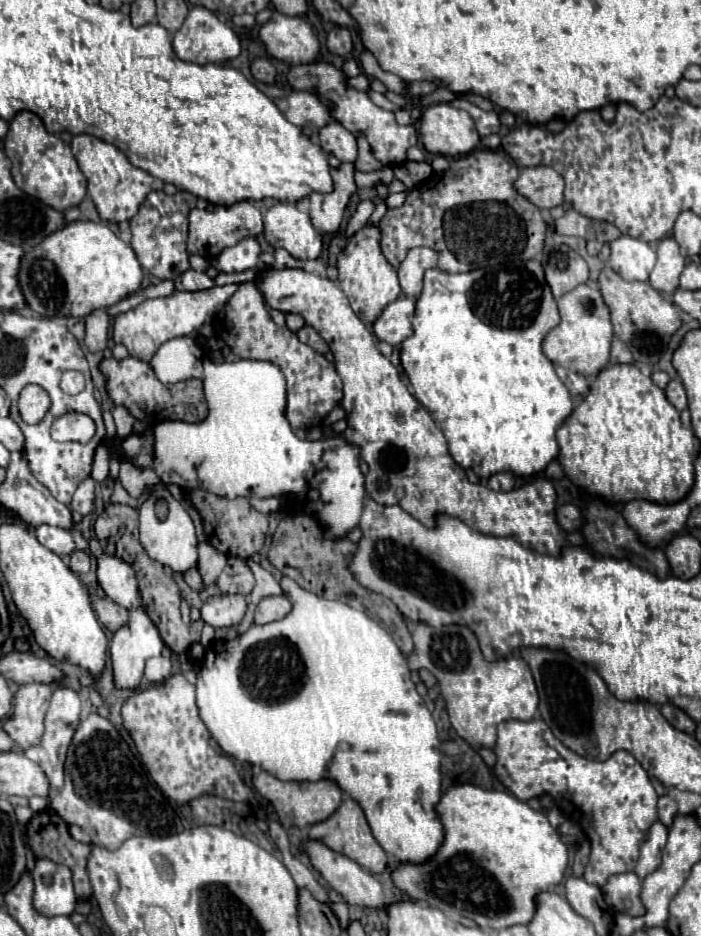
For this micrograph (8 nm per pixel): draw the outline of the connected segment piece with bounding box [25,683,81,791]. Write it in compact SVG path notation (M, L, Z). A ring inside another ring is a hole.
M63 683L55 685L53 697L51 697L51 705L49 705L47 715L45 715L45 733L43 733L43 739L41 739L41 743L37 743L37 745L33 745L33 747L29 747L25 751L25 755L43 769L43 773L47 775L53 791L61 791L63 789L65 753L67 753L71 737L73 737L73 733L75 733L75 729L79 725L79 713L81 713L79 695L71 687L67 687Z

